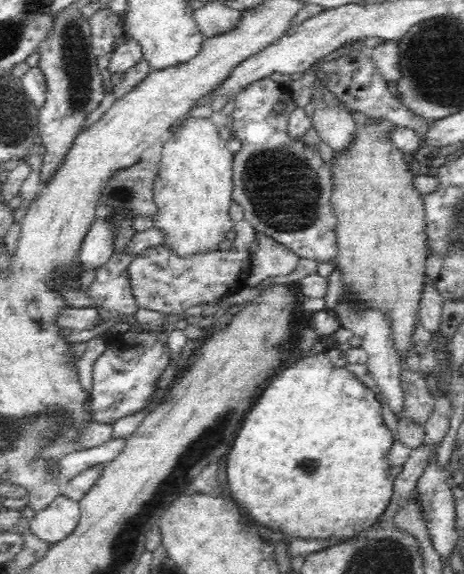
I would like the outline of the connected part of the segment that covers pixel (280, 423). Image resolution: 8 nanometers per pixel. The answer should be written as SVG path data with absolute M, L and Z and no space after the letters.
M322 353L292 360L290 366L282 367L276 374L263 380L257 395L243 414L238 434L226 454L226 478L230 486L230 496L234 497L246 514L261 526L266 527L268 531L282 531L296 537L321 537L342 532L350 535L366 528L366 524L370 524L382 512L383 506L386 506L395 477L387 459L394 438L384 424L382 407L375 394L361 384L354 372L346 367L336 366L327 355Z

